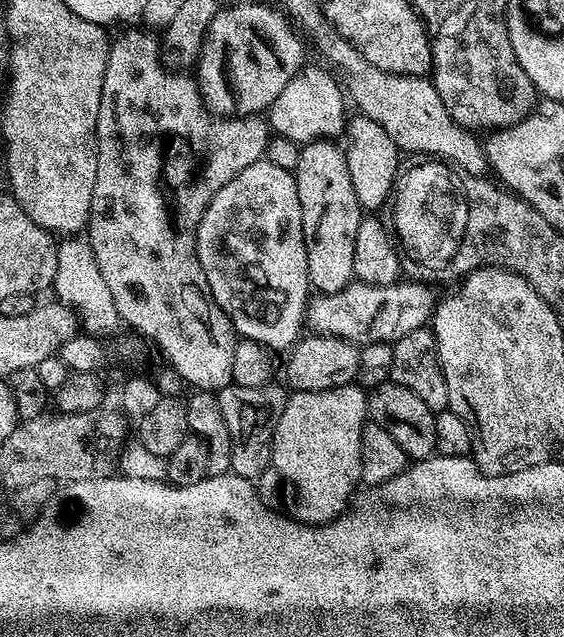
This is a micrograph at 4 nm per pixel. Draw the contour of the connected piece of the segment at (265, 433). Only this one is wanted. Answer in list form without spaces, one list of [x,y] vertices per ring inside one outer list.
[[[276,381],[255,386],[238,385],[233,382],[218,392],[216,400],[218,405],[222,405],[226,429],[230,429],[231,474],[256,481],[265,469],[272,466],[274,429],[278,425],[278,417],[282,417],[282,409],[288,397],[289,392]]]

